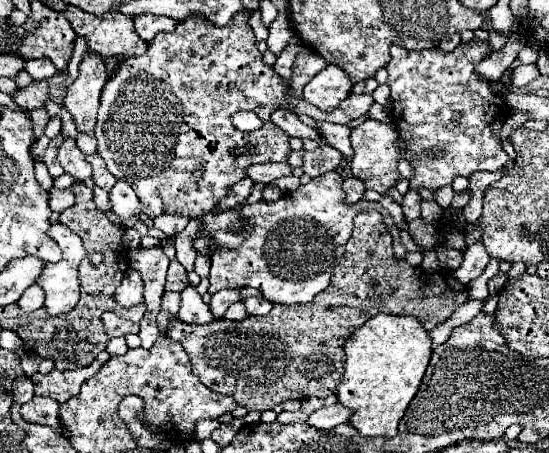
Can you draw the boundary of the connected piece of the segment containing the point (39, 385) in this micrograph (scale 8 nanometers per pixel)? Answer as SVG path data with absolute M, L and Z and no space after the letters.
M105 350L87 368L79 368L79 370L71 370L71 372L61 372L61 370L53 370L49 374L39 374L35 372L31 376L34 386L34 394L39 396L53 398L59 404L67 402L69 398L79 394L81 384L95 376L99 369L109 360L111 355Z

